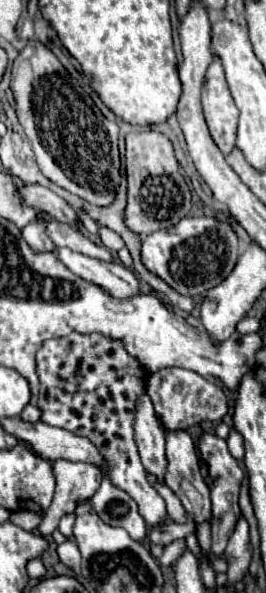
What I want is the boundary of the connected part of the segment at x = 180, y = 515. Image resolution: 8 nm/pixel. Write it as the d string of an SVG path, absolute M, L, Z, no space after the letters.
M147 473L146 477L148 482L164 499L168 516L177 523L186 523L188 515L175 493L168 486L165 486L165 484L160 484L154 475Z

